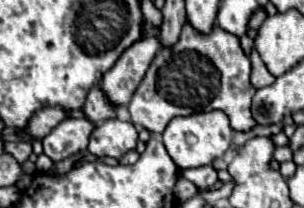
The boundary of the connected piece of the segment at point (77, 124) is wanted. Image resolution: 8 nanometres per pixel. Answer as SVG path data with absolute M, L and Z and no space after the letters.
M66 118L48 136L42 138L44 154L54 162L64 160L88 148L94 124L86 118Z

